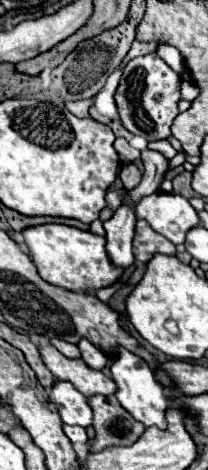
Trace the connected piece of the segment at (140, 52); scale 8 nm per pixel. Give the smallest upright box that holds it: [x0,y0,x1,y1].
[128,40,158,60]

